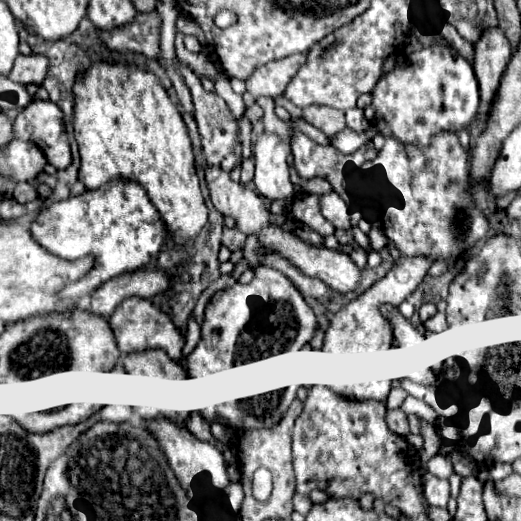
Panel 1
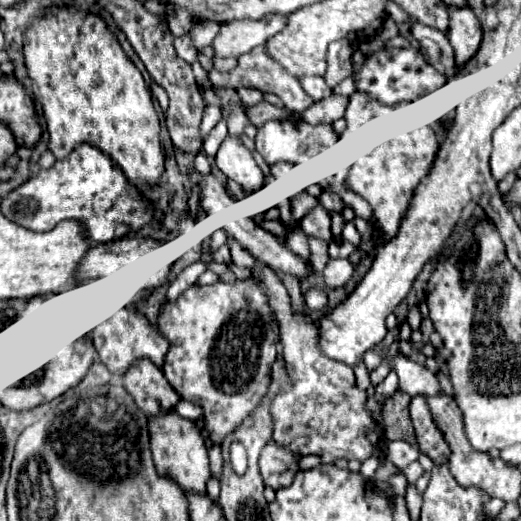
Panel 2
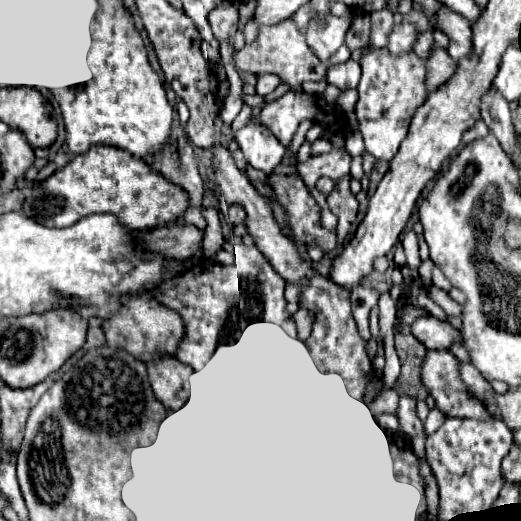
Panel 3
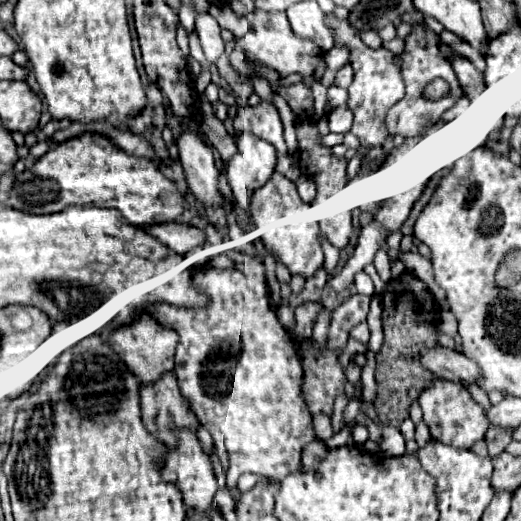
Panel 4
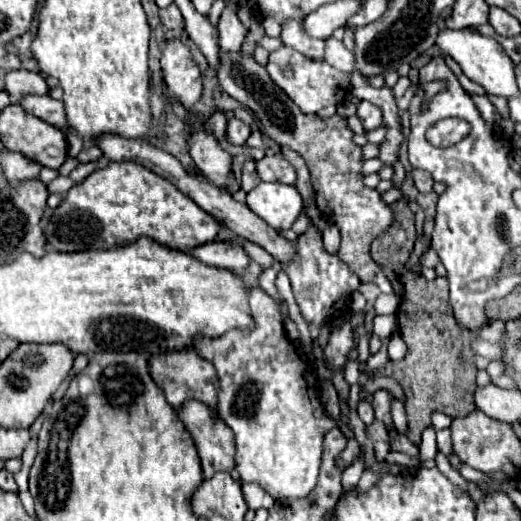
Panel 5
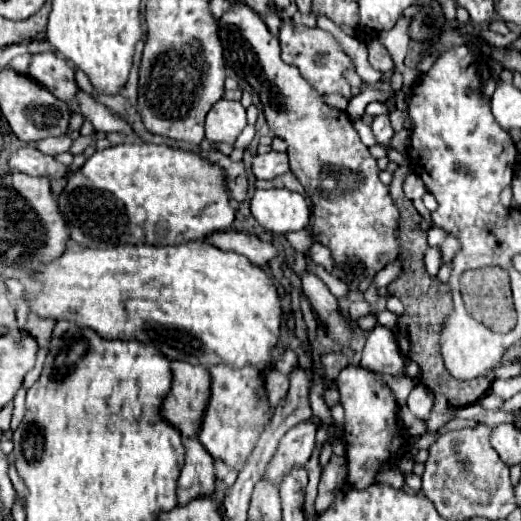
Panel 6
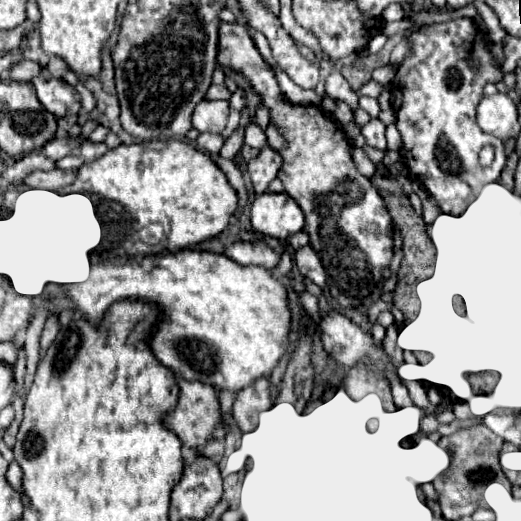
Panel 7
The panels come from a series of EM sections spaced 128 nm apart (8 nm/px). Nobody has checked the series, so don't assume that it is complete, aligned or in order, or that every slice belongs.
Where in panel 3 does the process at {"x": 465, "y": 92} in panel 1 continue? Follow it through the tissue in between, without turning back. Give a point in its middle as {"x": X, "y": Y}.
{"x": 402, "y": 40}

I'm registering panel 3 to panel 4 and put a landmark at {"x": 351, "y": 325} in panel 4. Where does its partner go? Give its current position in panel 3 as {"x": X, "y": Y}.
{"x": 362, "y": 310}

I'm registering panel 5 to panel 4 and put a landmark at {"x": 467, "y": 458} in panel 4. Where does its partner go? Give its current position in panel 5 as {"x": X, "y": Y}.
{"x": 492, "y": 482}

